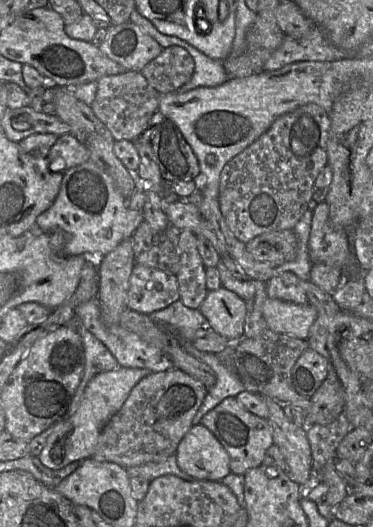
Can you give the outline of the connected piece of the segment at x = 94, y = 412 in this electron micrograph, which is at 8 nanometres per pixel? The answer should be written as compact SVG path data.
M120 367L95 375L87 384L75 414L56 424L54 432L47 438L37 457L40 462L49 469L59 470L71 462L82 462L91 458L107 422L122 407L133 387L150 373L154 372L141 368Z

